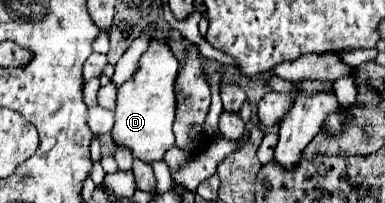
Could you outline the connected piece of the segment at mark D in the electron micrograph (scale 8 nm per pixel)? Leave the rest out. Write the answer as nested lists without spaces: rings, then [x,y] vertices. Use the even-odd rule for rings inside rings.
[[[151,40],[147,52],[139,60],[137,72],[117,90],[113,140],[119,146],[127,146],[135,158],[141,158],[147,164],[161,160],[165,150],[175,142],[173,120],[177,106],[173,78],[177,78],[177,70],[179,62],[173,56],[169,44],[161,40]]]

